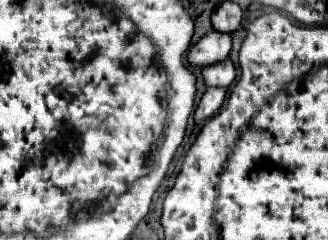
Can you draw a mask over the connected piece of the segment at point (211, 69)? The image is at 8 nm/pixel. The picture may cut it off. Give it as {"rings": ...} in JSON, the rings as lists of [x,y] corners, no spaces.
{"rings":[[[225,60],[221,64],[213,64],[203,68],[203,80],[205,86],[221,86],[221,88],[229,88],[231,82],[235,80],[235,68],[231,64],[231,60]]]}

